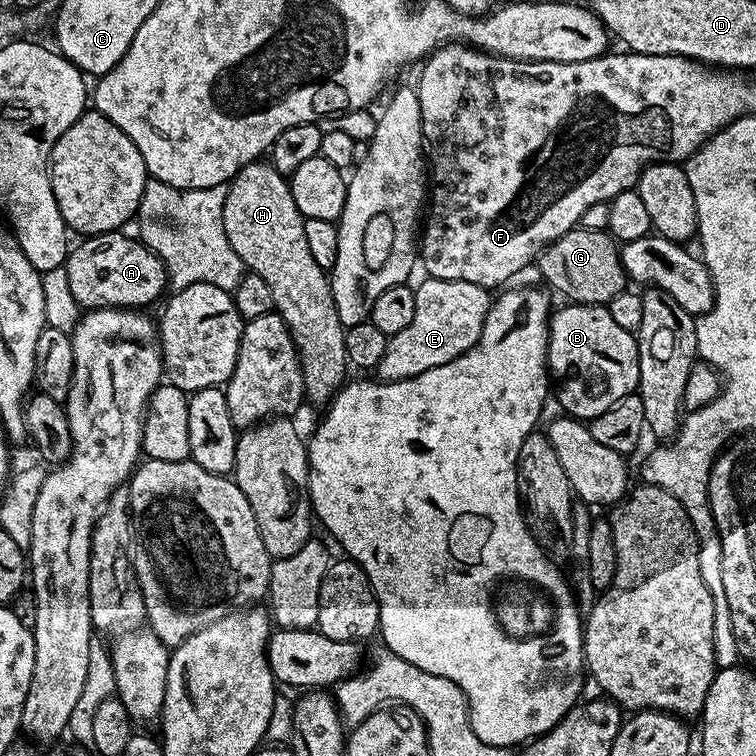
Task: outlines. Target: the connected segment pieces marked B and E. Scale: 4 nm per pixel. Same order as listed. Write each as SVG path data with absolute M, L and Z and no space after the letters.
M565 303L565 308L560 308L551 313L548 322L548 374L551 383L554 385L554 400L561 404L563 411L567 415L585 422L591 422L594 418L598 418L598 414L606 414L606 410L610 410L610 406L614 406L614 402L618 402L622 398L633 395L640 387L640 371L638 370L638 346L636 345L636 337L633 333L622 330L622 326L618 326L618 322L614 322L614 318L610 318L607 307L598 305Z
M424 278L414 291L414 319L406 330L398 330L398 334L388 338L386 354L382 354L382 362L374 369L381 381L414 378L466 354L478 342L486 314L492 309L489 289L474 282Z

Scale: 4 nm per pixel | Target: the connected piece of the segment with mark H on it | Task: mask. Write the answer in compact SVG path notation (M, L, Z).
M271 162L248 164L237 176L232 177L227 185L225 206L222 210L226 236L234 253L243 262L248 272L261 276L270 286L272 307L286 322L290 334L294 338L296 353L302 366L302 382L307 403L324 406L336 395L338 389L344 387L350 365L346 358L345 326L338 318L338 310L334 306L334 294L329 273L314 257L310 255L310 245L306 242L304 216L294 202L292 185Z

